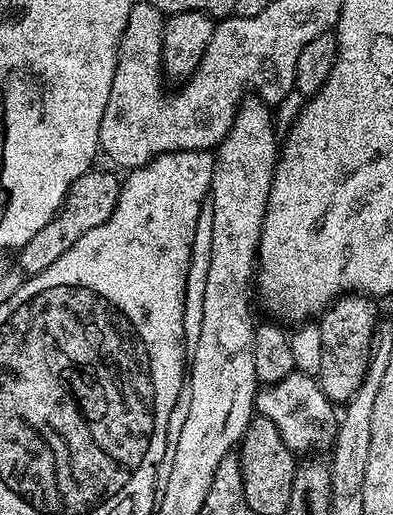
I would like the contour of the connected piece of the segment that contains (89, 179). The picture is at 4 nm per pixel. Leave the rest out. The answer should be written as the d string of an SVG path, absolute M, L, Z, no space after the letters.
M98 170L84 172L70 186L66 200L62 202L62 207L54 219L48 221L48 225L44 225L44 229L40 229L40 233L36 233L36 237L32 237L32 241L28 241L28 245L24 245L17 252L16 267L23 276L38 275L44 269L48 269L48 265L52 265L52 261L56 261L60 253L68 253L68 249L72 249L72 245L76 245L76 241L84 237L84 233L88 233L88 229L96 229L96 225L104 225L108 217L112 217L122 184L119 176L114 176L110 171Z

